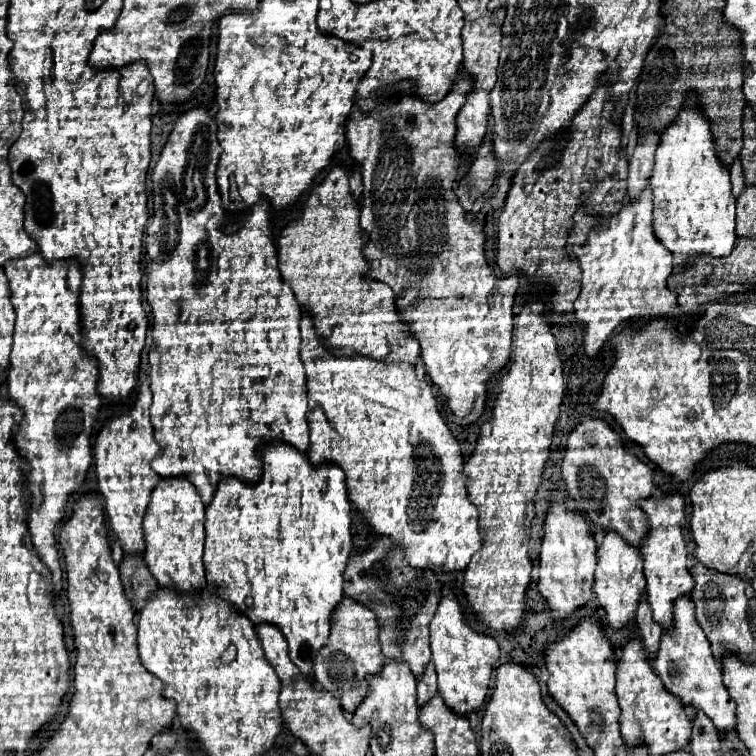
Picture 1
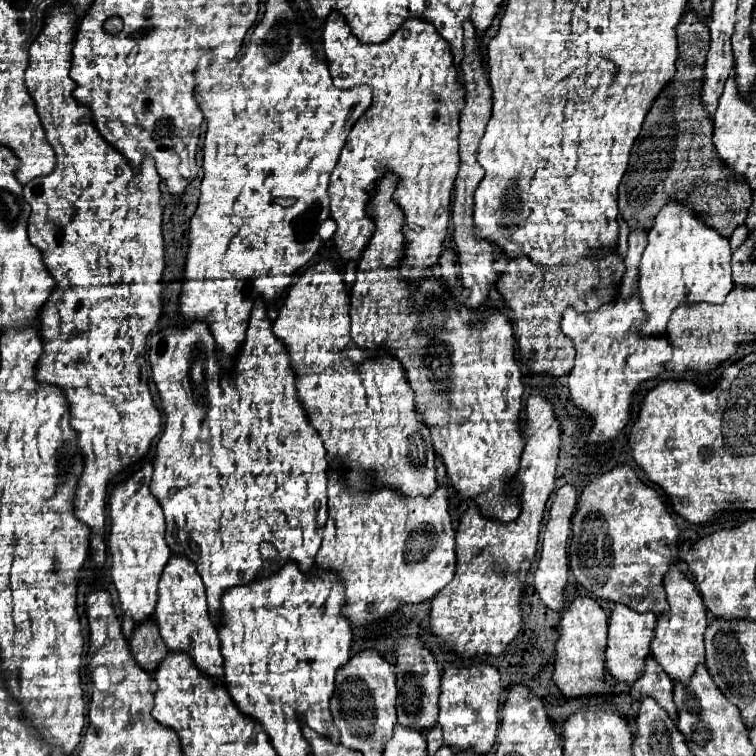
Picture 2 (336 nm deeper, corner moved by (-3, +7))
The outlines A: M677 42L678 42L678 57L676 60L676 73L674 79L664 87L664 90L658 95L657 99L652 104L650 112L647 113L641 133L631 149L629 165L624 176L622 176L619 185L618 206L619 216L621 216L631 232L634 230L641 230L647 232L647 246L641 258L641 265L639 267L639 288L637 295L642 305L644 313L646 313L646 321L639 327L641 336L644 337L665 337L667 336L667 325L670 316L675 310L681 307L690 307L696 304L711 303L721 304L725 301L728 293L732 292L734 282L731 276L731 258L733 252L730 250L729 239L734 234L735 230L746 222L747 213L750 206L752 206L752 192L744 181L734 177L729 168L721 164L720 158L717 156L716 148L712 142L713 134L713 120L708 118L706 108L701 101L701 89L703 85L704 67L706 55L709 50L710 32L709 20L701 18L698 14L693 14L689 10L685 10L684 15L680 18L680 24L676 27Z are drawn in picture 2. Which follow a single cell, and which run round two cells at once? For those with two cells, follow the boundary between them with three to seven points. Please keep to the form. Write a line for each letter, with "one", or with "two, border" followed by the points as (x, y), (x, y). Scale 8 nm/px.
A: two, border (649, 232), (657, 213), (670, 200), (675, 200), (687, 206), (708, 227), (728, 239)

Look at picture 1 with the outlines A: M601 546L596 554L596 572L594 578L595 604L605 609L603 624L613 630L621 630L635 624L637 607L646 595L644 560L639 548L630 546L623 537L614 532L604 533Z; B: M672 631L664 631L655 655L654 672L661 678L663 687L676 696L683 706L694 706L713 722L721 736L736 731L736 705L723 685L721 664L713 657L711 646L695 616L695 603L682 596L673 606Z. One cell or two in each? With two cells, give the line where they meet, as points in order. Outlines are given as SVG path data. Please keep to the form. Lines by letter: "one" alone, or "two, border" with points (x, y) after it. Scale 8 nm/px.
A: one
B: one

